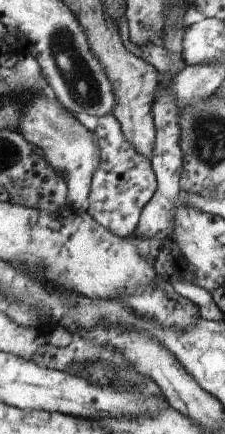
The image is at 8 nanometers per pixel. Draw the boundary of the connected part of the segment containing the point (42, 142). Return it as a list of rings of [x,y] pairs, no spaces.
[[[48,97],[34,99],[30,107],[26,107],[19,132],[26,140],[44,153],[44,159],[58,173],[66,175],[69,189],[69,205],[76,211],[85,208],[91,189],[92,177],[98,169],[98,146],[95,132],[82,125],[75,115],[58,103],[52,103]]]

